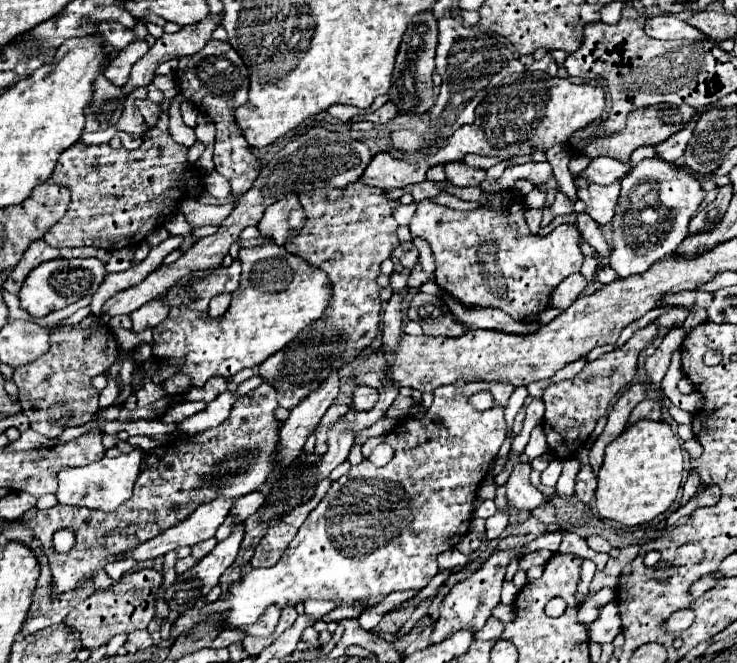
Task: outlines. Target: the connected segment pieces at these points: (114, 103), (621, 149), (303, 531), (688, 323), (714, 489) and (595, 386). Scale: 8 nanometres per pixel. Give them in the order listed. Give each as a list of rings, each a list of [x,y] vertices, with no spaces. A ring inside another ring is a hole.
[[[103,74],[93,82],[93,100],[85,108],[85,130],[97,132],[111,128],[123,114],[125,94],[121,88],[113,86]]]
[[[655,104],[655,106],[649,106],[649,108],[643,108],[643,110],[635,110],[629,114],[627,118],[627,128],[623,130],[623,134],[615,134],[611,138],[603,138],[603,136],[585,136],[589,138],[587,146],[583,150],[577,150],[575,152],[581,152],[589,158],[597,158],[597,156],[611,156],[611,158],[617,158],[621,162],[627,162],[631,152],[641,148],[641,146],[655,146],[663,140],[667,140],[669,136],[677,134],[679,130],[683,130],[691,120],[693,116],[697,114],[695,108],[683,104],[683,106],[673,106],[673,104]]]
[[[471,382],[471,384],[465,384],[465,386],[455,386],[455,384],[439,386],[439,388],[435,390],[433,406],[429,408],[429,412],[427,412],[425,418],[421,418],[421,420],[403,420],[397,428],[393,428],[391,434],[379,436],[379,438],[369,438],[369,440],[363,444],[363,456],[365,456],[365,460],[363,460],[361,464],[357,464],[357,466],[351,466],[351,470],[349,470],[345,476],[341,476],[337,482],[331,484],[331,490],[325,494],[325,498],[321,500],[321,504],[307,516],[307,520],[305,520],[303,526],[299,528],[297,536],[293,538],[293,542],[289,544],[289,548],[285,550],[285,554],[281,556],[281,560],[279,560],[273,568],[251,568],[245,576],[241,576],[239,582],[231,584],[229,590],[227,590],[227,594],[221,596],[217,602],[213,602],[213,604],[209,604],[209,606],[205,606],[205,608],[199,608],[199,610],[197,610],[197,608],[191,608],[189,612],[181,614],[181,616],[175,620],[175,626],[173,626],[173,630],[171,630],[171,642],[175,642],[179,636],[187,636],[197,624],[201,624],[203,620],[207,620],[207,616],[211,616],[211,614],[227,612],[227,616],[223,618],[223,624],[221,624],[221,626],[223,626],[223,628],[239,628],[239,626],[247,626],[247,624],[257,622],[257,618],[259,618],[269,606],[273,606],[273,604],[275,604],[277,608],[285,608],[287,604],[289,604],[289,606],[297,606],[299,602],[305,602],[305,600],[311,600],[311,598],[317,598],[317,600],[341,600],[343,604],[353,604],[355,600],[367,600],[367,602],[369,602],[369,608],[371,608],[371,606],[379,604],[387,594],[391,594],[391,592],[395,592],[395,590],[421,590],[421,588],[425,588],[425,586],[429,584],[429,580],[437,574],[437,556],[439,556],[441,552],[445,552],[445,550],[455,548],[457,542],[459,542],[459,540],[467,534],[467,530],[469,530],[469,524],[471,524],[471,520],[473,520],[473,502],[475,502],[475,498],[477,498],[477,488],[481,486],[481,482],[483,482],[485,476],[489,474],[491,462],[493,462],[495,456],[499,454],[499,448],[501,448],[501,444],[503,444],[503,440],[505,440],[505,434],[507,434],[503,410],[505,410],[505,406],[507,406],[509,396],[511,396],[513,390],[515,390],[515,386],[509,386],[509,384],[505,384],[505,382]],[[481,390],[491,392],[491,394],[493,394],[493,400],[495,400],[493,406],[491,406],[489,410],[483,410],[483,412],[475,410],[475,408],[469,404],[469,396],[473,396],[473,394],[477,394],[477,392],[481,392]],[[435,416],[441,418],[441,424],[437,424],[437,422],[433,420]],[[383,442],[387,442],[387,444],[391,444],[391,446],[395,448],[395,456],[393,456],[393,460],[391,460],[387,466],[379,468],[379,466],[375,466],[375,464],[369,462],[369,454],[373,452],[375,446],[379,446],[379,444],[383,444]]]
[[[691,310],[689,316],[687,316],[687,320],[683,322],[683,328],[685,328],[687,332],[691,332],[695,326],[699,326],[699,324],[705,322],[705,320],[707,320],[707,310]]]
[[[707,486],[707,488],[703,488],[701,494],[693,496],[693,498],[687,502],[687,506],[683,506],[681,510],[677,510],[675,514],[671,514],[671,516],[667,518],[665,527],[676,525],[682,517],[689,516],[689,514],[691,514],[695,508],[699,508],[699,506],[715,506],[715,504],[719,502],[719,498],[721,498],[721,488],[719,488],[719,486]]]
[[[649,324],[641,330],[637,330],[621,348],[617,348],[611,354],[603,354],[597,360],[589,362],[575,378],[561,380],[557,384],[551,384],[545,388],[543,404],[545,404],[545,416],[543,416],[543,430],[547,434],[547,444],[553,452],[559,452],[559,444],[581,444],[585,442],[597,420],[605,416],[611,400],[633,382],[633,376],[637,372],[637,358],[639,352],[657,336],[659,326]]]

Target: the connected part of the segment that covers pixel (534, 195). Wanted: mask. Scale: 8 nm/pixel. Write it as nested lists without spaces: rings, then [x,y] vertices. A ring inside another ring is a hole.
[[[533,190],[531,194],[527,194],[527,196],[523,198],[523,202],[525,202],[525,206],[529,206],[529,208],[543,208],[545,192],[543,192],[543,190]]]

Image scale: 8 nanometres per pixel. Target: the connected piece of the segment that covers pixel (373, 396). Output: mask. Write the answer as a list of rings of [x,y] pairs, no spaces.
[[[357,386],[353,392],[353,408],[355,410],[371,410],[377,404],[379,392],[369,386]]]

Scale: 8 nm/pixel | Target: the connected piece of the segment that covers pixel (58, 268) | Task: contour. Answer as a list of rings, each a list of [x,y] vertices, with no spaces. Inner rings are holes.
[[[75,258],[75,260],[51,260],[45,262],[41,266],[37,266],[27,280],[23,282],[23,288],[19,292],[19,300],[21,300],[21,308],[25,312],[29,312],[33,318],[43,318],[49,312],[61,310],[77,300],[81,300],[83,296],[91,296],[97,292],[99,284],[105,278],[105,264],[97,258]]]

